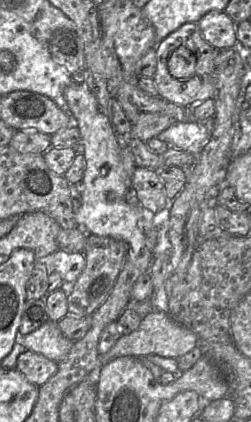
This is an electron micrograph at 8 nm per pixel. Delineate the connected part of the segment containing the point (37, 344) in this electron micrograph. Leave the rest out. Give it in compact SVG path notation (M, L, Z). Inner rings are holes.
M52 320L26 336L19 331L17 343L23 345L26 351L40 353L57 363L65 359L74 344L63 335L58 322Z

